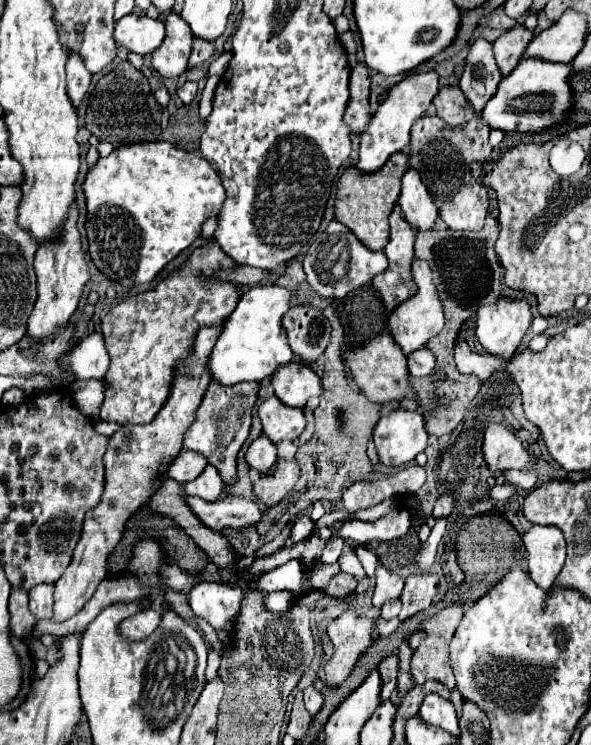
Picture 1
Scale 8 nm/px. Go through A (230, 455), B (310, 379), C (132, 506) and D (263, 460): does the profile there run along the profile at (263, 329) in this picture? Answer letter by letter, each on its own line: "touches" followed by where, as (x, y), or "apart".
A: touches (234, 383)
B: touches (281, 365)
C: touches (211, 352)
D: apart

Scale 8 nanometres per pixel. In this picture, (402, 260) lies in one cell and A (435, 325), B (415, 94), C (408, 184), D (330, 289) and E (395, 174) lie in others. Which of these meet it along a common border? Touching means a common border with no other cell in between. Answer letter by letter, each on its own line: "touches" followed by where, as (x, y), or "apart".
A: touches (412, 295)
B: apart
C: touches (405, 219)
D: touches (385, 270)
E: touches (389, 226)

